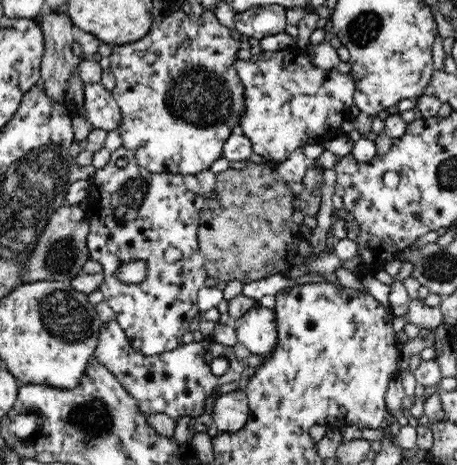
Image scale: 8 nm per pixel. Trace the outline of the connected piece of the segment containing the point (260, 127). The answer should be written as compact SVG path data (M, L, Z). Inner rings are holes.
M296 45L276 51L261 51L247 60L237 59L234 67L245 87L245 110L239 117L238 124L244 135L252 142L255 154L271 161L281 162L289 154L305 144L319 144L333 140L341 134L341 124L348 120L351 106L354 104L355 82L350 74L344 74L337 67L322 69L315 66L305 49Z

